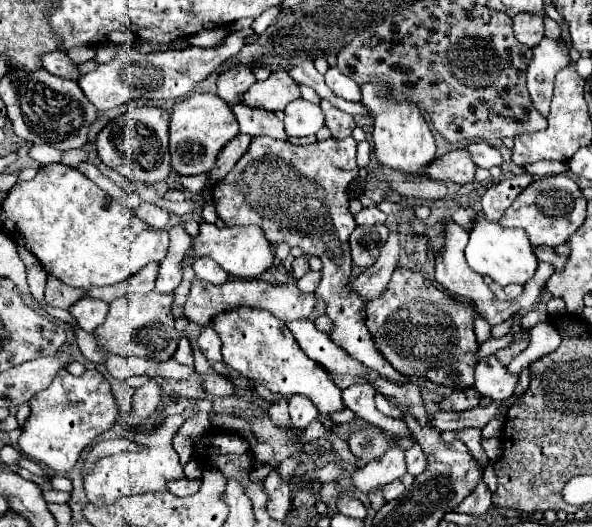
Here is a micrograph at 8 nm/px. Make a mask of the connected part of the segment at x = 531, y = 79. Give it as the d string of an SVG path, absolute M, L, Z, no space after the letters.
M544 38L534 50L534 58L528 70L528 92L534 108L548 116L550 114L550 98L554 88L554 76L568 64L568 46L562 42L554 42Z

